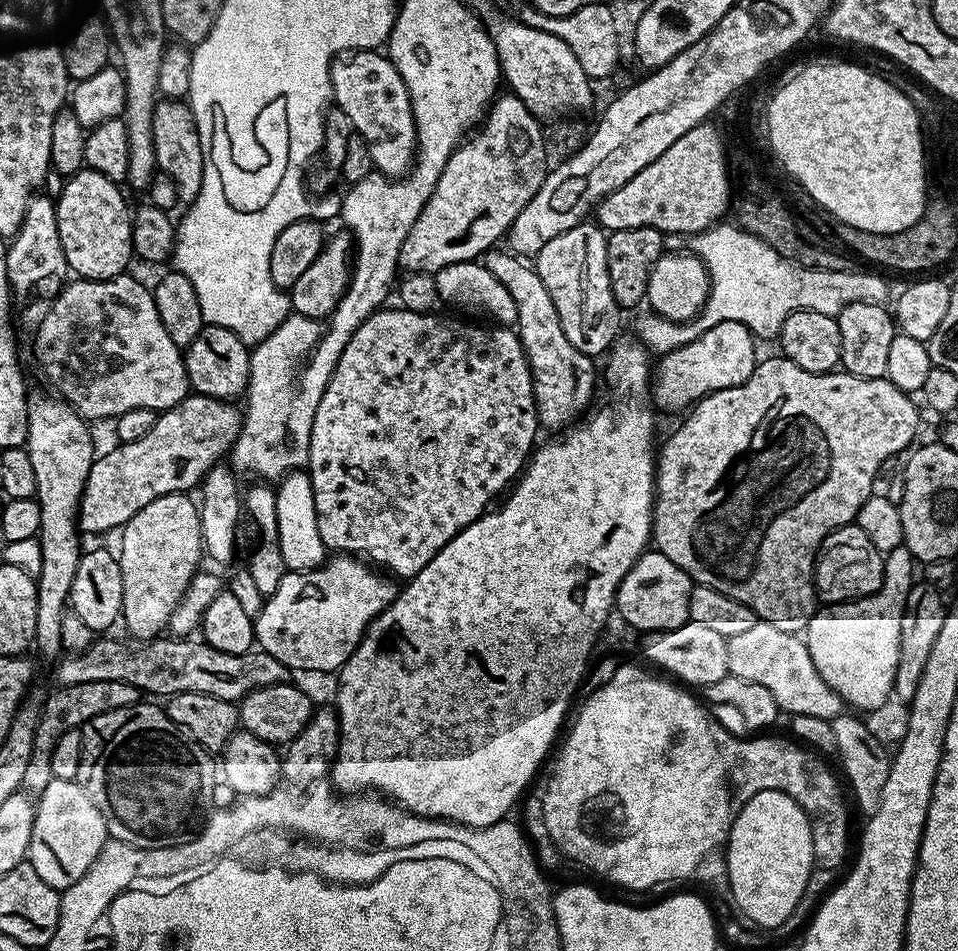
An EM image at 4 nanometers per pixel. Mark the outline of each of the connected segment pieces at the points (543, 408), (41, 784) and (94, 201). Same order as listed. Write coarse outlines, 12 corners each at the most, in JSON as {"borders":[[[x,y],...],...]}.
{"borders":[[[500,246],[478,260],[518,306],[539,427],[593,403],[593,357],[570,346],[531,263]],[[78,682],[43,701],[24,788],[46,790],[62,734],[139,704],[126,682]],[[83,167],[55,197],[58,238],[77,277],[133,263],[121,185]]]}

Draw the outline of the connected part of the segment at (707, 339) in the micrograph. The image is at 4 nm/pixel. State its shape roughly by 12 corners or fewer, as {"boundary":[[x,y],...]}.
{"boundary":[[720,322],[659,357],[650,398],[691,407],[749,380],[756,340]]}

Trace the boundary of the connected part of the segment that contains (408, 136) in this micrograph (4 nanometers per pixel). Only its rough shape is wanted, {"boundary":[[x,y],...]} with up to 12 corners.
{"boundary":[[383,51],[330,66],[332,100],[381,176],[403,178],[416,123]]}

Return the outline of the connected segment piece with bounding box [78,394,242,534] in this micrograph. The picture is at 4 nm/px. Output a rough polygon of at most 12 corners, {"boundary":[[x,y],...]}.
{"boundary":[[190,394],[97,455],[81,533],[188,494],[233,451],[242,412]]}

